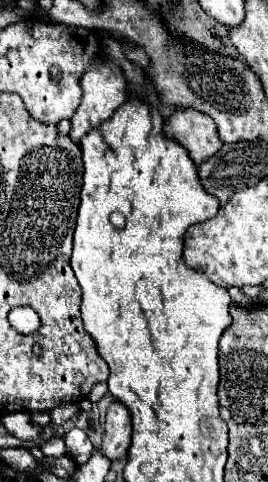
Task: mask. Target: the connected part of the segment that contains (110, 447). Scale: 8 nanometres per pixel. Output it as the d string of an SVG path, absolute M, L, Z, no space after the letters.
M120 401L110 403L106 413L106 433L102 439L102 453L114 461L126 455L132 435L132 415Z

